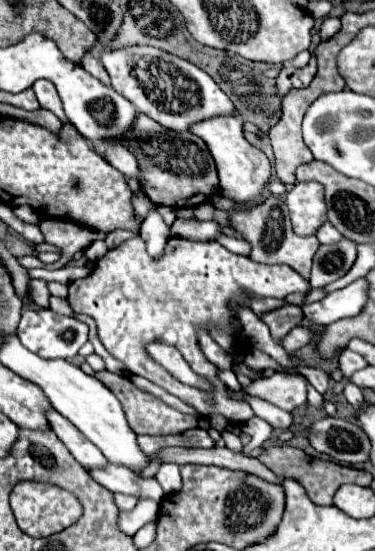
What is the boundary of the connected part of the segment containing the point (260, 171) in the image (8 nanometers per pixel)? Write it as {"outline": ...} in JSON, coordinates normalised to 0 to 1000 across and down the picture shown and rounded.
{"outline":[[[621,203],[611,211],[568,211],[568,214],[520,221],[515,229],[504,229],[504,240],[525,243],[552,261],[552,269],[573,290],[573,301],[579,301],[595,356],[611,356],[632,367],[664,367],[664,363],[696,356],[696,345],[707,341],[717,316],[723,316],[723,298],[691,269],[669,265],[653,254],[648,218],[643,218],[637,203]]]}

